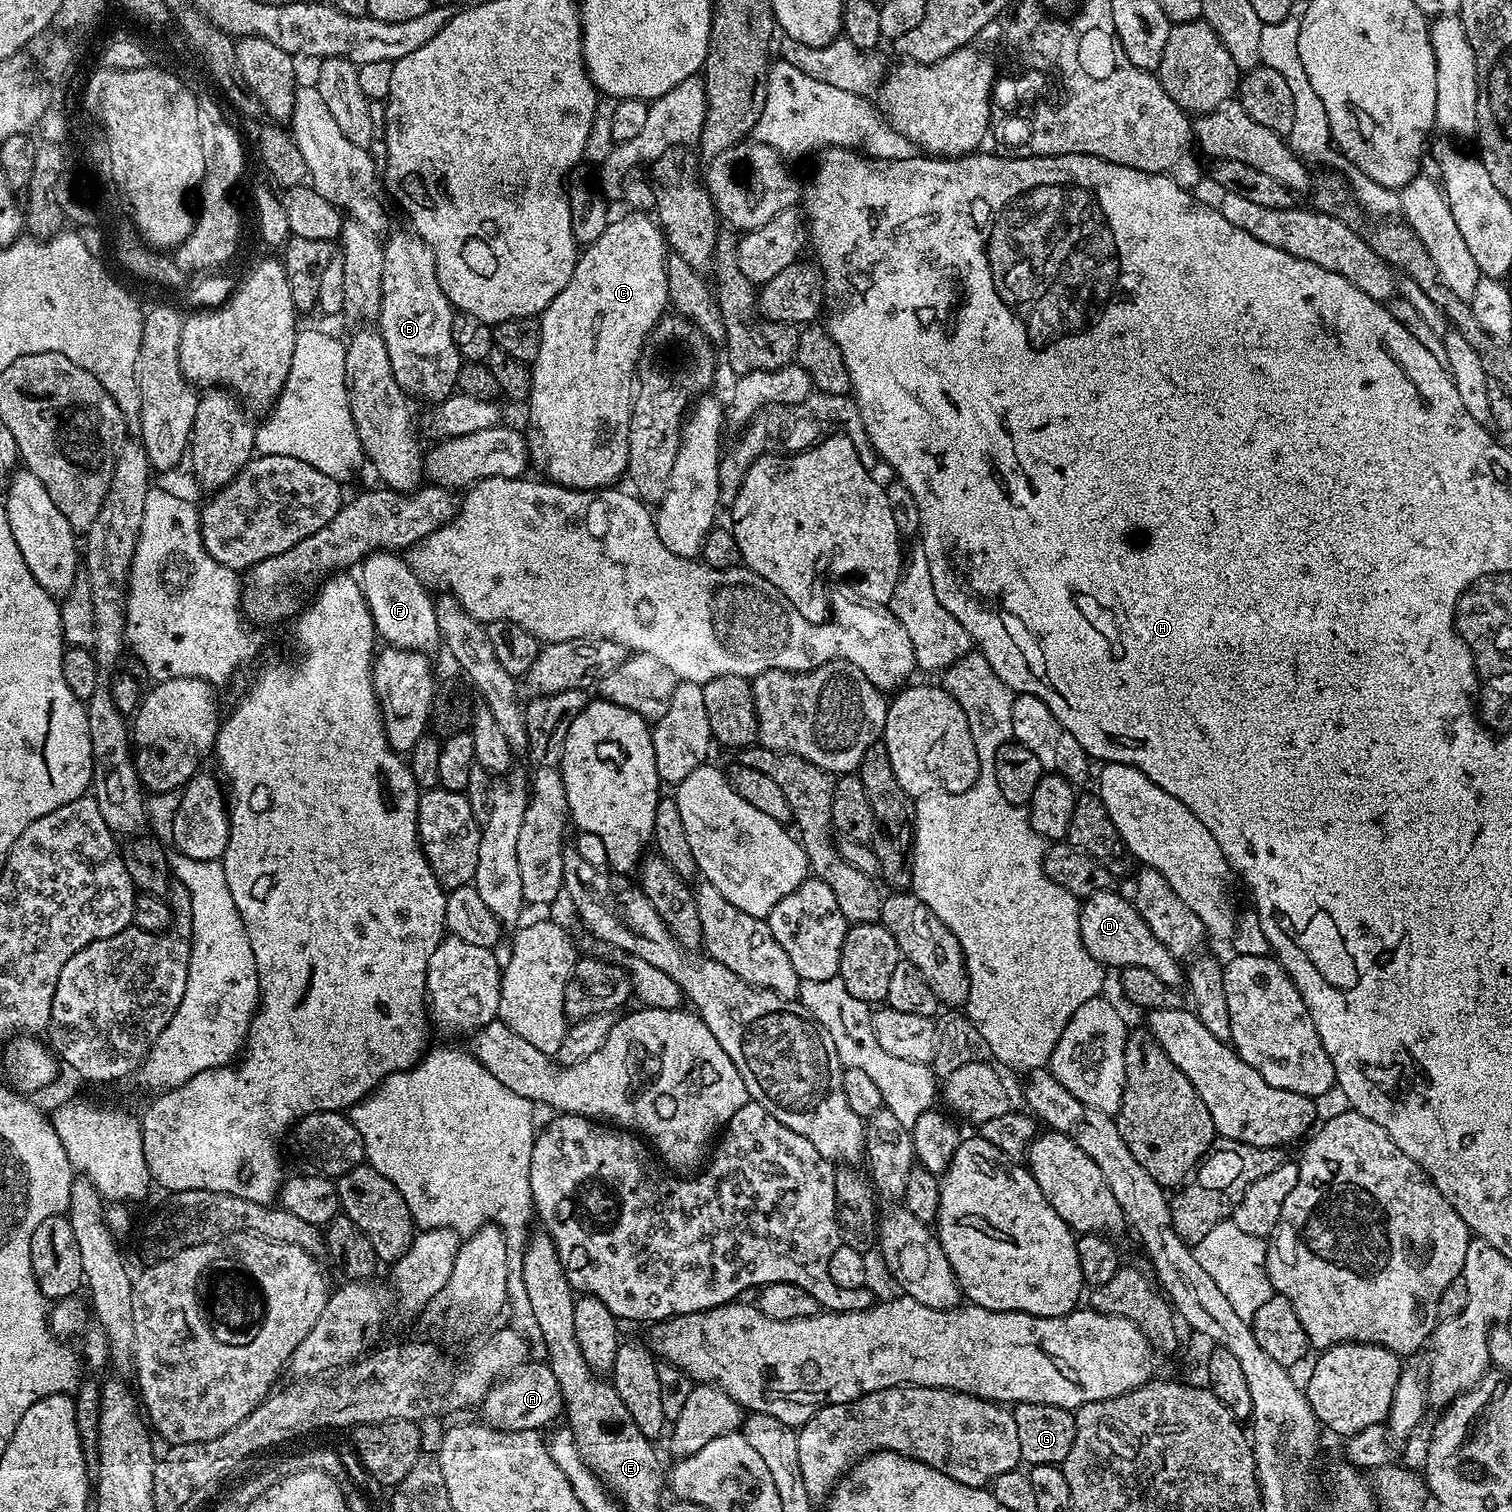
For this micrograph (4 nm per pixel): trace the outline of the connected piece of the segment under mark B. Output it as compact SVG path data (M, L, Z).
M417 232L387 233L383 241L382 306L378 331L390 356L398 386L409 397L439 402L457 391L462 357L452 333L452 303L438 286L438 270L430 246Z

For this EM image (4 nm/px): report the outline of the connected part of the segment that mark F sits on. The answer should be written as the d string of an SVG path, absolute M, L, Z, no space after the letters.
M385 550L365 556L358 565L358 579L374 618L377 637L385 645L425 654L432 654L436 647L441 647L433 593L414 574L403 555Z

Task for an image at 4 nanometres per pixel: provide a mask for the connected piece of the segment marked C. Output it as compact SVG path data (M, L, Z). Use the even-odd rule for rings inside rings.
M629 211L629 216L620 216L609 219L602 238L593 244L587 245L577 255L574 274L570 282L550 302L550 306L539 317L542 330L542 350L538 350L538 358L531 365L532 389L527 398L528 424L532 433L527 433L528 451L533 465L536 464L545 472L553 484L560 484L563 488L578 488L581 490L599 490L617 483L619 476L623 477L628 470L628 439L630 438L630 418L632 417L632 402L634 399L634 381L636 370L640 363L640 351L644 349L646 337L652 333L654 326L659 324L661 316L665 315L669 307L668 283L666 282L666 264L670 249L664 239L664 231L651 215L641 211Z

